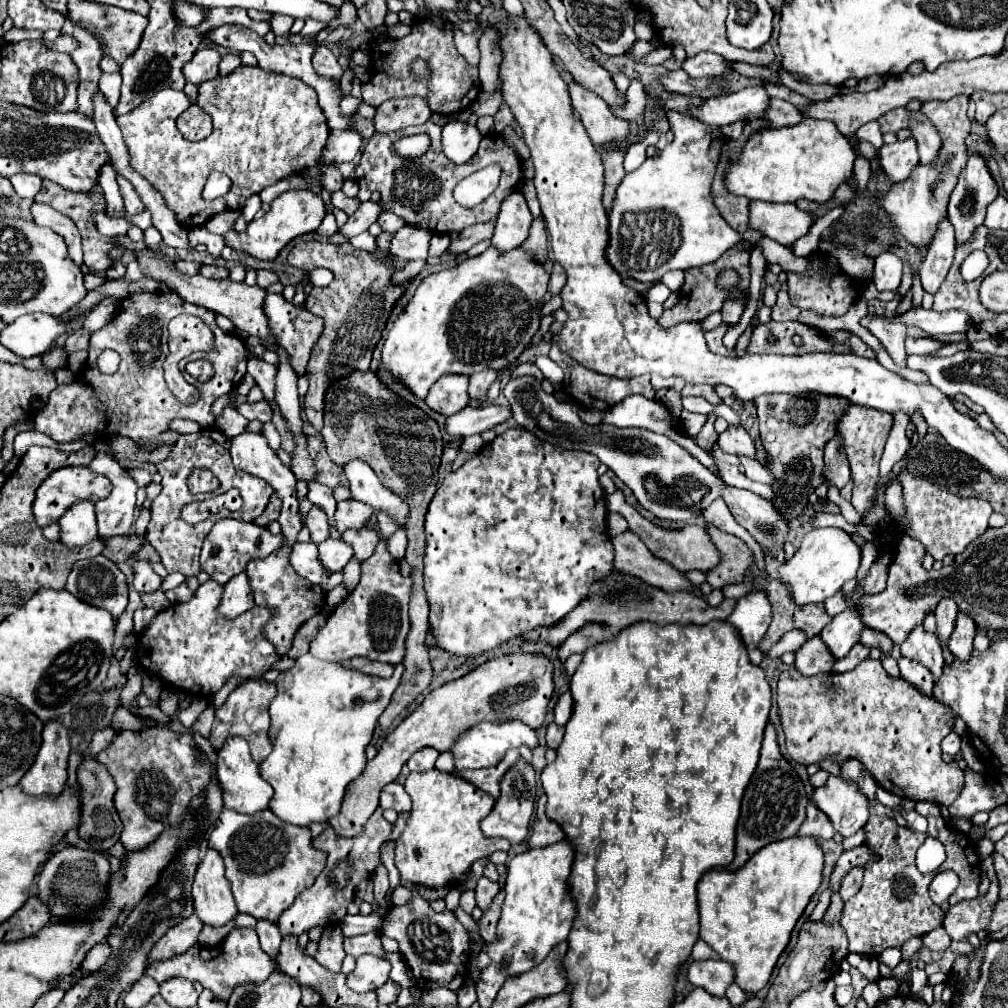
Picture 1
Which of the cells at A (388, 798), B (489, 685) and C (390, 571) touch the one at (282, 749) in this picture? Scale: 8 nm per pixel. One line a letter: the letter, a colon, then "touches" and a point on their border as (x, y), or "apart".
A: apart
B: touches (344, 792)
C: touches (324, 658)

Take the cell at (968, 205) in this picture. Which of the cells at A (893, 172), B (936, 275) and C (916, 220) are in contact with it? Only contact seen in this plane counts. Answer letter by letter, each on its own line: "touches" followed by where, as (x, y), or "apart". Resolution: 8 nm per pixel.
A: apart
B: touches (953, 228)
C: touches (955, 185)

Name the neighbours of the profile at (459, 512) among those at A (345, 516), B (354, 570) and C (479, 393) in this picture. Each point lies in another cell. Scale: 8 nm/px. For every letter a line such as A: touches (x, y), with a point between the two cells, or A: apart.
A: apart
B: apart
C: apart

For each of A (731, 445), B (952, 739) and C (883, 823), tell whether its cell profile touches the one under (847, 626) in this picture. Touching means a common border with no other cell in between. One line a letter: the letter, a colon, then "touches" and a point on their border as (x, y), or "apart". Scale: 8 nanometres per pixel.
A: apart
B: apart
C: apart

